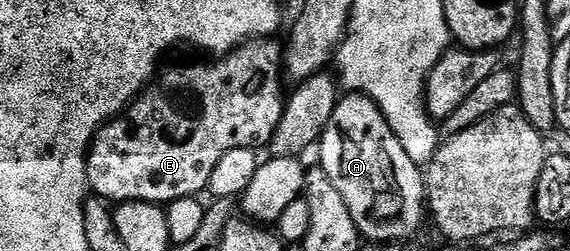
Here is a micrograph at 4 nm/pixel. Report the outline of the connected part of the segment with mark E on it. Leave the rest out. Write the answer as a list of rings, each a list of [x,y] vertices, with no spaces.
[[[253,39],[231,53],[223,54],[219,59],[212,59],[209,65],[180,65],[169,73],[161,72],[158,77],[160,85],[153,84],[144,90],[119,117],[112,118],[106,125],[102,125],[92,140],[92,146],[88,149],[88,187],[97,198],[108,203],[123,203],[126,201],[150,201],[153,205],[167,206],[169,201],[177,201],[183,197],[195,197],[203,194],[210,183],[210,175],[214,175],[214,167],[226,155],[226,151],[235,149],[254,149],[268,147],[272,142],[272,136],[283,117],[286,102],[286,90],[280,86],[282,79],[282,45],[276,39]]]

